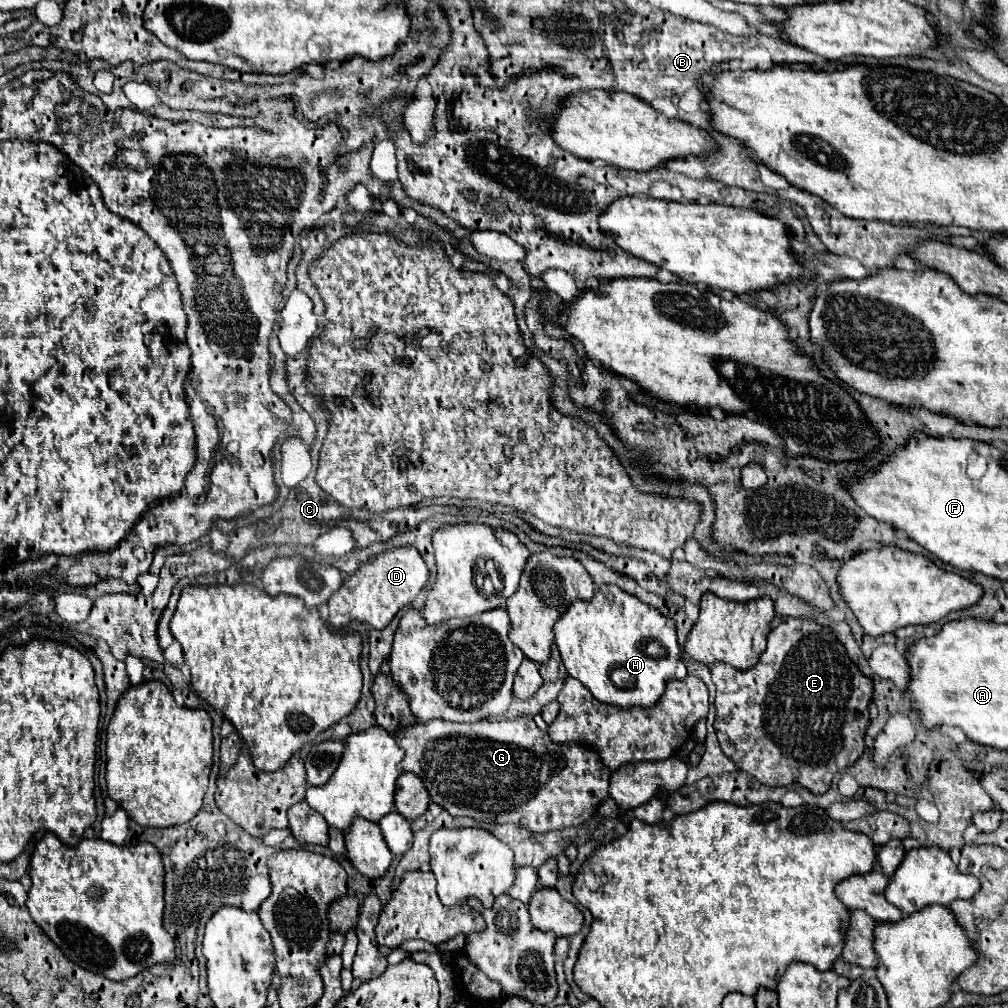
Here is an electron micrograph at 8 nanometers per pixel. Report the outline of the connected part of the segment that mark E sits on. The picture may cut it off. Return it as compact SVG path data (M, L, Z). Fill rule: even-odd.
M789 618L769 632L767 650L757 666L739 672L727 664L715 664L711 678L716 686L715 732L721 750L741 770L749 772L761 784L791 786L799 784L813 794L825 794L833 776L853 764L865 752L865 730L869 726L869 702L873 684L847 658L833 632L811 620Z

